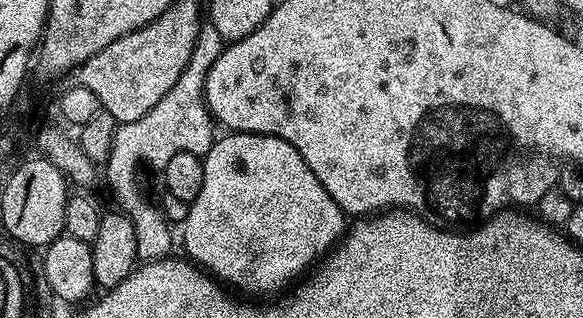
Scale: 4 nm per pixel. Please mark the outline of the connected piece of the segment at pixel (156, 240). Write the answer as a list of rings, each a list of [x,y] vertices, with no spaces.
[[[209,21],[202,22],[191,59],[171,90],[142,119],[120,122],[115,131],[111,155],[105,164],[107,183],[118,203],[116,206],[126,211],[135,227],[136,255],[140,262],[161,260],[172,252],[173,245],[170,224],[165,220],[161,209],[154,202],[149,203],[139,183],[137,175],[141,161],[157,171],[163,171],[171,155],[178,149],[200,157],[210,150],[215,140],[215,125],[205,105],[206,75],[224,46],[225,40],[213,24]]]

